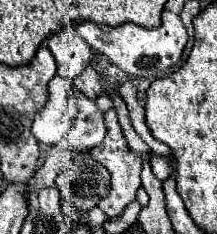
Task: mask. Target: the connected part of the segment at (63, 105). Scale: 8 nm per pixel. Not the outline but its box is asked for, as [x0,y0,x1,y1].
[33,75,75,145]

